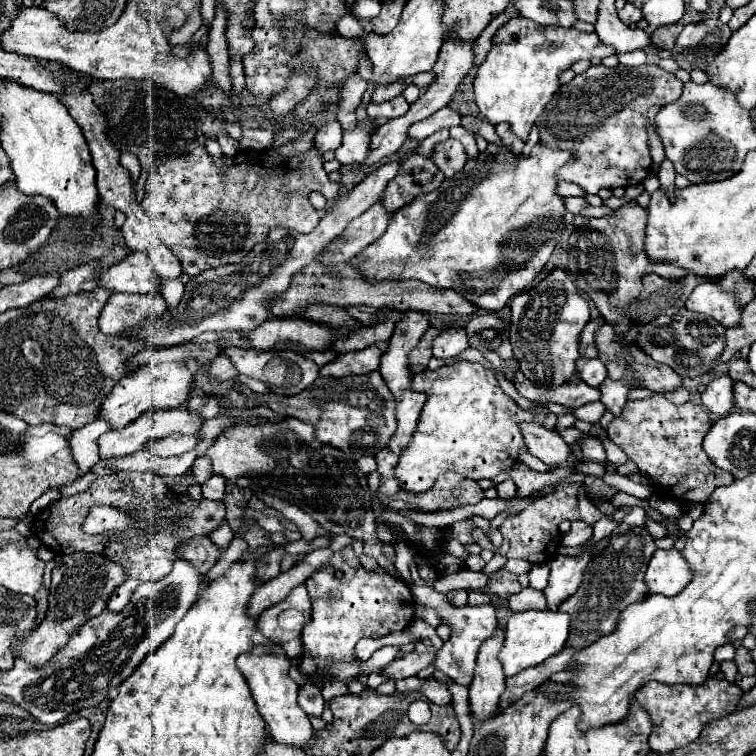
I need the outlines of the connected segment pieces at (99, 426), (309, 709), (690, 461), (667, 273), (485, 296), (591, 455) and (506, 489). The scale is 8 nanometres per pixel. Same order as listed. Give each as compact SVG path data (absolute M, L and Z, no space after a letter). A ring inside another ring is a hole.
M95 419L93 423L71 431L69 445L71 445L71 455L79 469L79 477L89 473L99 463L97 439L109 431L107 427L109 427L107 423L99 423L99 419Z
M309 681L299 689L299 705L305 713L319 717L323 711L323 697L321 697L321 685L309 685Z
M655 393L643 401L627 401L621 417L609 423L609 439L619 445L625 455L637 463L637 467L657 485L661 491L669 491L669 497L677 503L707 503L709 495L723 485L733 483L733 475L717 469L705 455L701 443L711 429L711 419L705 407L669 403L661 393Z
M653 263L653 267L649 267L651 273L657 273L659 277L665 279L683 279L687 275L685 269L677 267L677 265L667 265L667 263Z
M541 143L533 147L529 157L521 155L519 159L513 159L503 145L497 151L489 149L477 159L469 159L465 169L453 179L445 179L437 195L429 193L415 197L409 205L395 211L385 233L373 241L373 245L363 249L363 253L353 259L351 265L357 267L359 273L371 283L417 279L435 289L455 289L479 309L497 313L505 309L511 297L523 293L531 285L559 241L559 225L565 205L555 193L555 171L569 159L571 153L547 149ZM513 161L517 163L515 169L511 167ZM491 271L501 273L501 277L491 279Z
M583 437L581 439L581 451L583 451L583 459L585 461L597 461L597 463L603 463L607 457L605 457L605 449L603 449L603 443L597 439L597 437Z
M505 479L503 483L499 483L497 487L497 493L499 493L499 499L511 499L513 495L517 495L517 487L511 479Z

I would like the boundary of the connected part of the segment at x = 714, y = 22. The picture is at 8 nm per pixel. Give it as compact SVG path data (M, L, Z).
M703 19L699 23L689 23L683 27L671 53L679 69L691 73L695 69L705 69L727 45L729 37L731 29L719 19Z

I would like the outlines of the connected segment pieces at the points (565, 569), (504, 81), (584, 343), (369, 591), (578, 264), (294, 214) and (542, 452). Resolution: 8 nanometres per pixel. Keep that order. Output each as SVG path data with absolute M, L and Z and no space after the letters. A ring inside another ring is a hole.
M593 545L577 557L553 557L553 561L549 561L551 575L543 591L547 597L547 609L557 609L567 597L571 597L577 591L587 563L591 559L591 551Z
M515 17L495 33L493 47L477 71L473 81L475 103L491 125L507 123L519 139L527 141L535 119L559 89L557 75L579 59L603 59L609 55L615 55L615 49L605 47L597 33L541 27L525 17Z
M601 317L599 319L593 319L585 325L585 329L581 331L581 337L579 337L579 355L581 357L597 357L597 347L595 347L595 331L597 327L601 325Z
M351 545L333 553L333 561L321 573L313 573L305 585L311 597L311 621L301 635L305 649L299 659L299 669L307 677L329 677L329 665L335 661L351 661L353 647L359 639L379 639L399 633L415 617L415 601L405 581L389 575L383 567L365 571Z
M635 201L621 205L611 215L589 219L587 225L577 227L575 233L569 235L567 241L567 271L573 275L585 275L587 279L575 279L579 291L589 295L609 325L617 325L619 331L629 327L629 321L623 317L623 307L639 295L641 291L641 277L645 275L649 261L643 255L643 241L645 241L645 223L647 211L639 207ZM629 245L637 249L635 257L629 255Z
M297 129L277 131L277 135L273 139L273 147L265 149L265 153L239 151L231 157L223 155L221 167L217 167L213 163L211 155L207 153L205 147L197 147L191 153L181 155L159 167L153 167L149 171L147 191L145 191L145 199L143 199L141 207L147 213L147 217L153 221L153 225L157 229L157 237L179 257L179 261L183 265L183 273L187 273L189 277L195 277L207 269L217 269L217 267L223 267L229 263L241 263L243 257L257 243L267 239L269 229L289 227L289 229L297 229L299 233L311 233L315 229L315 225L319 223L321 217L309 203L307 195L311 191L319 191L329 201L333 201L339 197L339 185L335 189L335 183L329 181L329 177L323 169L323 157L315 151L315 147L309 149L307 153L295 155L297 159L301 159L297 167L285 165L285 163L289 163L291 157L281 155L279 147L291 143L293 139L299 139L301 135L303 135L303 131L297 131Z
M525 423L521 425L521 433L525 437L525 445L531 455L539 457L543 463L555 467L557 463L567 461L569 445L561 439L561 435L553 429L545 429L541 423Z

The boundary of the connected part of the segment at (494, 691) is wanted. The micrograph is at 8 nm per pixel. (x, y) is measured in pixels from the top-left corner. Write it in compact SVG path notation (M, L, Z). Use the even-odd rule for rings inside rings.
M497 625L497 633L493 633L489 641L483 641L477 655L475 677L469 685L471 711L475 719L481 719L481 721L495 717L499 707L499 697L505 691L505 675L497 659L497 653L503 645L503 635L505 635L505 629Z

